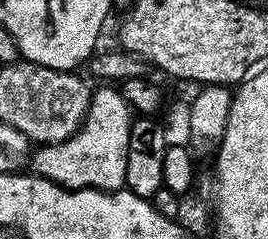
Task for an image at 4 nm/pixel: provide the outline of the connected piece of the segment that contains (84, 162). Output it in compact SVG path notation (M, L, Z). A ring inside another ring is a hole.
M95 88L90 98L90 109L86 112L81 127L59 145L42 145L33 150L33 172L66 189L113 191L123 188L126 183L131 120L132 110L117 88Z

